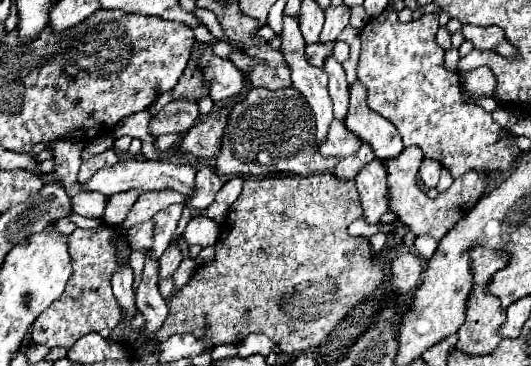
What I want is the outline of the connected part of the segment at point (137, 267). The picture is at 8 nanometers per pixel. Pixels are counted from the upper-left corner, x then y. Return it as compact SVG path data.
M132 252L132 258L130 258L130 264L132 264L132 268L134 268L134 290L138 288L138 284L140 284L140 280L142 280L142 268L144 268L146 255L142 254L142 252Z

